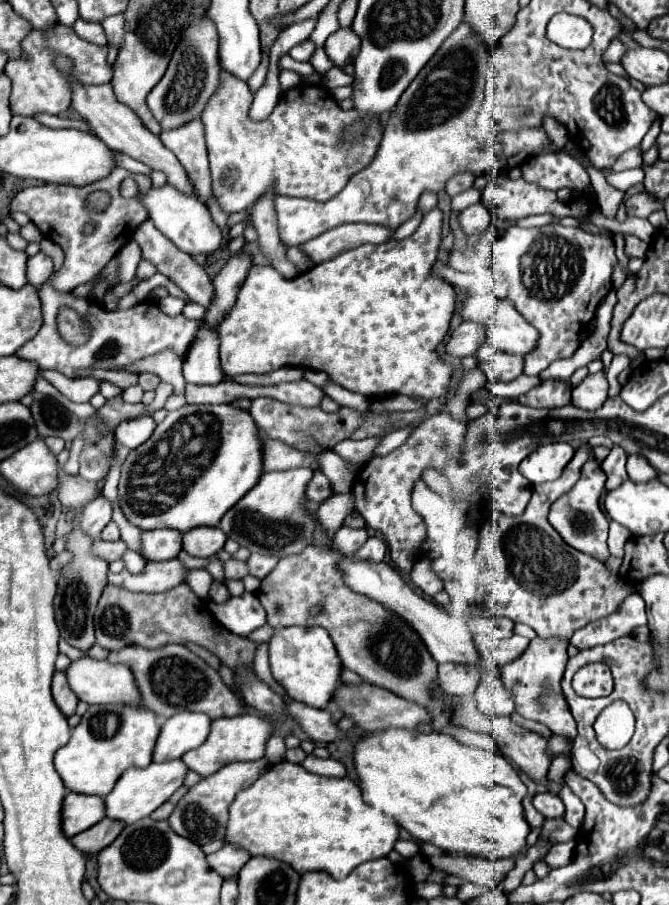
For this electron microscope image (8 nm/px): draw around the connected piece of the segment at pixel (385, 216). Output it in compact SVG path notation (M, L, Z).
M461 23L405 89L395 107L397 111L391 111L375 161L355 173L339 195L325 203L283 195L273 197L283 243L289 247L303 245L303 241L307 243L343 223L379 223L397 229L415 213L425 189L433 193L443 191L455 173L483 175L495 167L497 150L501 169L520 167L537 153L551 153L551 139L543 127L498 133L508 134L508 156L501 151L504 145L498 142L497 134L490 132L489 143L477 143L477 107L473 105L473 95L477 95L477 73L491 69L489 55L485 41L467 23Z

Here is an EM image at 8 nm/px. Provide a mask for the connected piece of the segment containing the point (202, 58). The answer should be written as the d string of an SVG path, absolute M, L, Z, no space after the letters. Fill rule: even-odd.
M207 17L199 25L189 25L183 31L181 43L177 45L171 57L167 73L147 95L147 105L163 129L175 129L191 121L191 117L201 115L207 97L211 97L211 93L215 93L219 85L221 65L217 49L219 49L219 37L215 33L215 25L211 25Z

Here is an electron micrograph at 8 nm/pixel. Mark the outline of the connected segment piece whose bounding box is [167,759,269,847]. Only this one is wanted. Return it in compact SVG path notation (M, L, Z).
M257 759L257 761L249 761L249 763L229 763L223 769L219 769L217 773L201 779L179 799L171 817L167 819L169 827L177 835L181 835L201 847L211 841L223 841L225 831L227 831L227 821L229 821L229 811L227 811L229 805L233 803L235 795L239 791L251 787L259 779L259 775L263 775L267 771L267 767L269 767L267 759Z

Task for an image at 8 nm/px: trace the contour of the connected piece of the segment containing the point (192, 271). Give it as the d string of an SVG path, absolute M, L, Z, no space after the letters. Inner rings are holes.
M147 219L143 225L139 225L139 227L135 229L133 239L139 243L139 247L141 247L141 251L143 251L143 259L151 261L151 263L157 267L159 273L163 273L163 275L169 277L175 285L179 285L179 287L191 297L193 303L199 303L199 305L203 305L203 307L209 305L209 301L211 301L211 297L213 297L213 285L211 285L209 275L205 273L205 269L203 269L201 265L197 265L191 255L183 253L181 249L175 249L175 245L171 245L171 241L169 241L167 237L163 237L163 233L159 233L159 231L155 229L155 225L153 225L151 219Z

